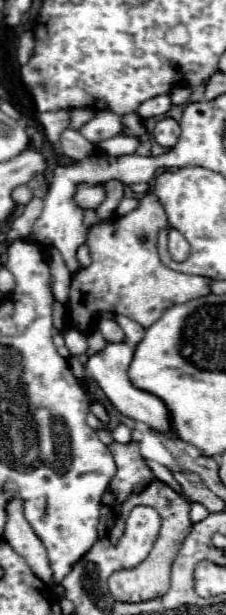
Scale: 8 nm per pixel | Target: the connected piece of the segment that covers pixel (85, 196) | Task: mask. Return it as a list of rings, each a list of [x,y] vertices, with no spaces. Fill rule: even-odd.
[[[80,183],[76,185],[76,193],[74,193],[74,203],[80,207],[80,209],[96,209],[106,197],[106,191],[104,191],[104,185],[86,185],[86,183]]]

